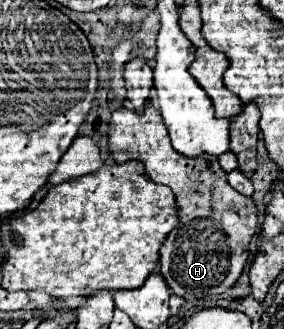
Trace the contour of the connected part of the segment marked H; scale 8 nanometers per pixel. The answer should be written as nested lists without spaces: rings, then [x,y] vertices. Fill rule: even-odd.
[[[152,103],[146,105],[144,115],[128,107],[114,111],[108,135],[116,163],[132,159],[144,163],[148,177],[154,183],[168,185],[180,205],[180,223],[172,229],[160,253],[160,275],[170,291],[188,301],[190,297],[204,299],[234,287],[248,261],[248,245],[258,225],[258,209],[252,197],[244,197],[230,187],[216,157],[190,159],[174,153],[166,125]],[[208,219],[220,225],[208,225]]]

